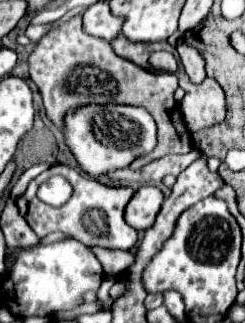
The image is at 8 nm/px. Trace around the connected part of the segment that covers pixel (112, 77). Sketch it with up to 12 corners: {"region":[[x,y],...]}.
{"region":[[82,31],[36,43],[28,75],[58,129],[68,109],[128,103],[158,127],[152,153],[188,153],[174,73],[152,73]]}

